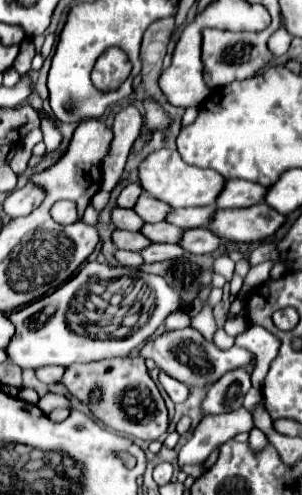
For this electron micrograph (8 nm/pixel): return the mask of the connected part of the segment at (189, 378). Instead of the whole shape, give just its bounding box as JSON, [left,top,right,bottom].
[139,327,253,387]

